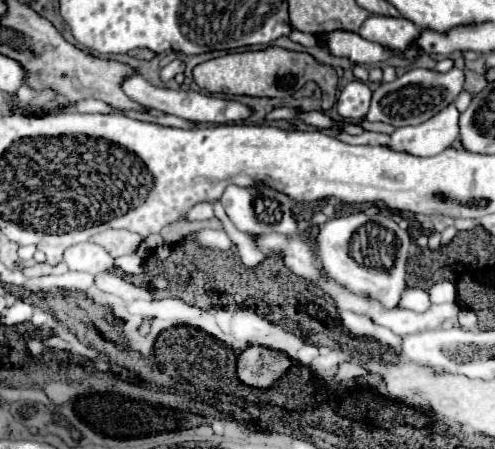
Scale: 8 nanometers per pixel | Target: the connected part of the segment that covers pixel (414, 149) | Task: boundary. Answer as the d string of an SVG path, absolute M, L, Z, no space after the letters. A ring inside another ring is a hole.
M447 106L445 110L441 110L441 114L429 118L427 122L423 124L417 124L417 126L403 126L403 128L397 128L393 134L377 134L377 132L363 132L361 136L351 136L351 134L339 134L337 138L341 138L343 142L347 144L373 144L373 146L387 146L391 150L401 150L401 152L407 152L407 154L417 154L417 156L435 156L439 154L441 150L449 148L457 136L459 136L459 124L457 124L457 118L459 118L459 112L455 106Z

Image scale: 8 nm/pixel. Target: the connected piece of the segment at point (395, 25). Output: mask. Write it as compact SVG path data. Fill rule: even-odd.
M371 14L361 24L359 34L365 40L379 42L379 44L395 50L397 54L401 54L405 58L415 58L419 54L419 52L409 48L409 44L417 38L419 28L413 22L409 22L407 18L391 18L391 16Z

